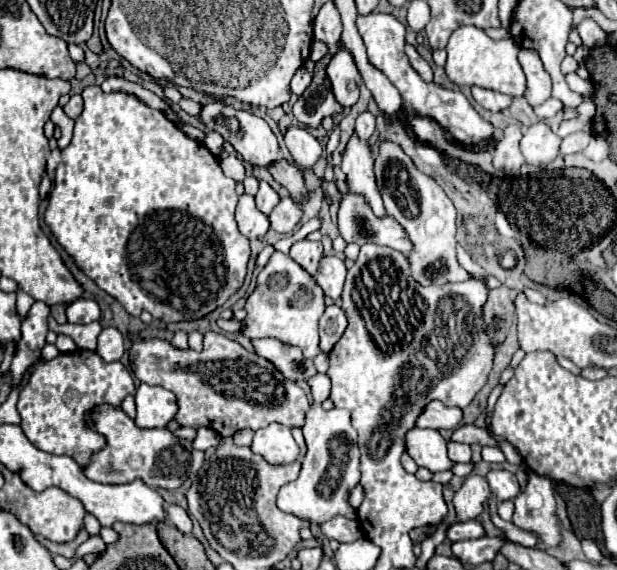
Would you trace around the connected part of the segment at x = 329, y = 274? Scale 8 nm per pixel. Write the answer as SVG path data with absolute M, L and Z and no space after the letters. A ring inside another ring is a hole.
M323 256L319 270L315 274L315 282L323 288L325 296L329 296L331 300L339 300L341 288L343 288L343 282L345 282L345 274L347 274L347 268L345 268L341 258Z

